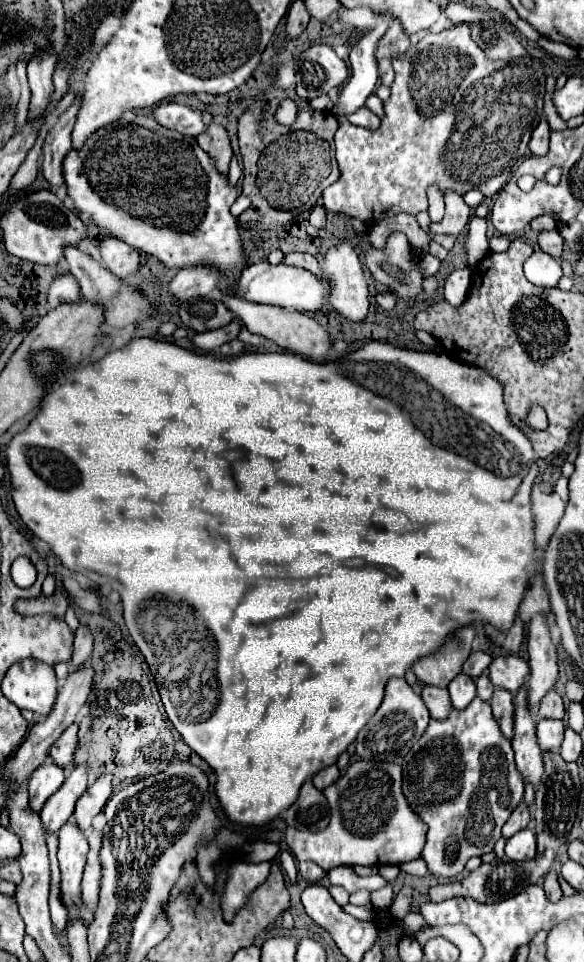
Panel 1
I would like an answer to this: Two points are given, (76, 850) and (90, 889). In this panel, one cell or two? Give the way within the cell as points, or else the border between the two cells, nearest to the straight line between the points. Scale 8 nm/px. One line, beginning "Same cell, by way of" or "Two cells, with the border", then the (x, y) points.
Two cells, with the border (87, 833), (89, 852), (87, 854), (84, 875), (82, 878), (82, 898), (84, 904), (86, 904), (86, 906), (90, 910), (93, 910), (94, 912)

